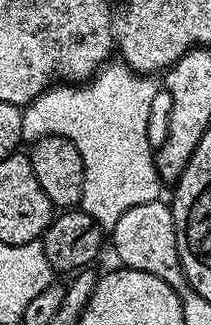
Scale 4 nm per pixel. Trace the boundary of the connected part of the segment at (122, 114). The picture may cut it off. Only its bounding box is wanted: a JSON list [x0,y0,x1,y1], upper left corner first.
[21,68,163,231]

